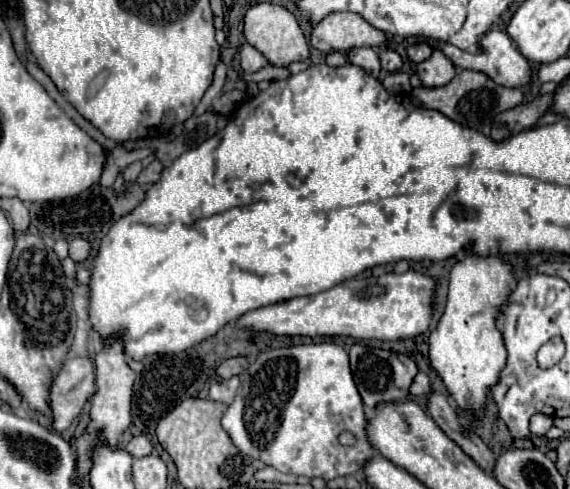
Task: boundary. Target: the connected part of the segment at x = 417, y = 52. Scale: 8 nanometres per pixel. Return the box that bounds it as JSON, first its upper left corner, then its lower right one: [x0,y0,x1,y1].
[407,41,433,63]

